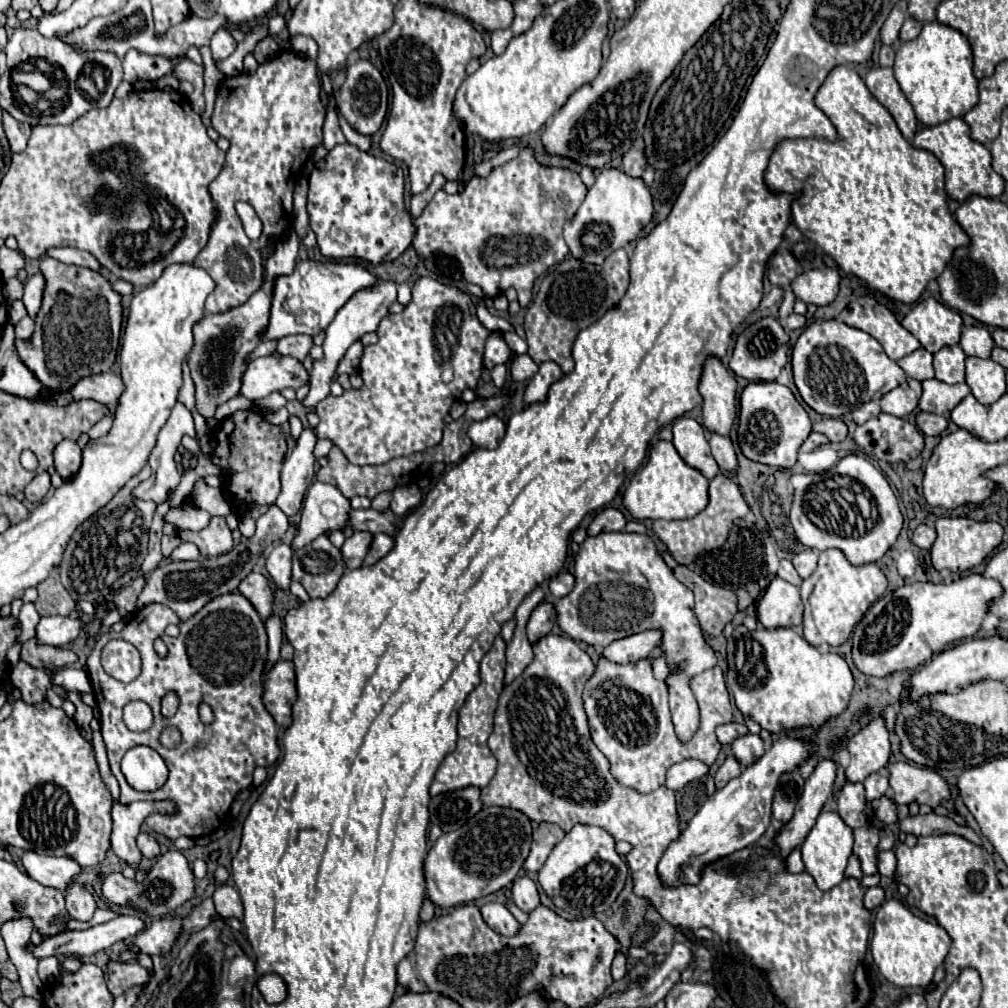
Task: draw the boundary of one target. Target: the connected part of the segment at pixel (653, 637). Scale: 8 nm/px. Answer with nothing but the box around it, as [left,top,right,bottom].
[604,630,662,664]

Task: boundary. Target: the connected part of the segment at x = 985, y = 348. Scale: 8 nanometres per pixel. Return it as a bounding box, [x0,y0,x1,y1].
[960,326,994,358]

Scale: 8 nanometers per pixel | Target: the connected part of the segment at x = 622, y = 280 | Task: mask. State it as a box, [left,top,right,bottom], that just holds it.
[524,248,630,372]

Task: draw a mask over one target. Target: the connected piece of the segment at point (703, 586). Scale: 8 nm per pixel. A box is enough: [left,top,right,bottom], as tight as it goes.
[674,566,738,638]

